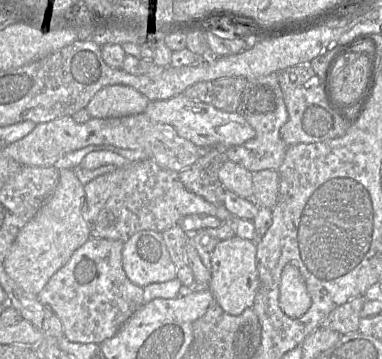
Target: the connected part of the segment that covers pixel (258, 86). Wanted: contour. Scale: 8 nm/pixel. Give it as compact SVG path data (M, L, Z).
M278 73L248 79L236 112L253 127L255 136L242 145L223 149L225 158L252 173L261 170L278 170L288 149L288 145L280 135L281 127L288 119L288 112L278 81Z

